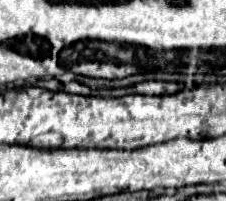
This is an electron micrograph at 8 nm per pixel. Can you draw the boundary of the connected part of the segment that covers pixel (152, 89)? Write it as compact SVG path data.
M145 81L141 85L131 87L131 93L139 93L139 95L169 95L169 93L177 93L181 89L179 83L163 83L163 81Z

